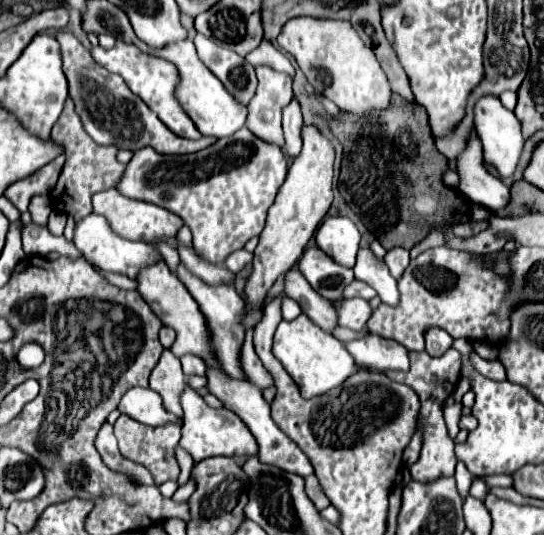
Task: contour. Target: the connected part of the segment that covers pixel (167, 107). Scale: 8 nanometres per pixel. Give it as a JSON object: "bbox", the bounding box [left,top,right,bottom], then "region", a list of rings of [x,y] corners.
{"bbox":[91,40,201,140],"region":[[[117,40],[117,44],[113,48],[101,48],[101,46],[93,46],[91,48],[91,56],[93,60],[103,66],[105,70],[113,72],[113,74],[119,74],[125,84],[131,88],[133,94],[137,94],[157,116],[159,120],[171,130],[175,132],[177,136],[181,138],[191,138],[191,140],[197,140],[201,136],[201,132],[195,128],[193,120],[187,116],[187,112],[179,106],[179,100],[175,96],[175,90],[179,86],[179,70],[177,66],[173,66],[169,60],[163,60],[163,58],[155,58],[155,56],[149,56],[149,54],[143,54],[137,46],[133,44],[127,44],[123,40]]]}

